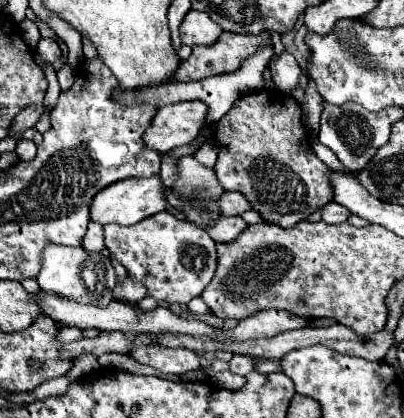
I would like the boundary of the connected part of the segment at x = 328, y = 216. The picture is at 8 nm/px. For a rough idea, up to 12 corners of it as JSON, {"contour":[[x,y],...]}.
{"contour":[[331,201],[321,207],[325,223],[347,221],[349,211]]}

